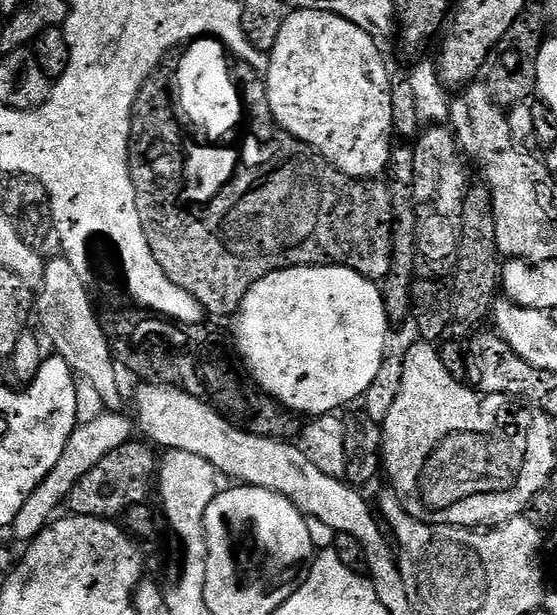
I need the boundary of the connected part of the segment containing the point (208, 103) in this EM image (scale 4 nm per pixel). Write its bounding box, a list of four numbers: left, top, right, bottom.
[127,37,395,318]

